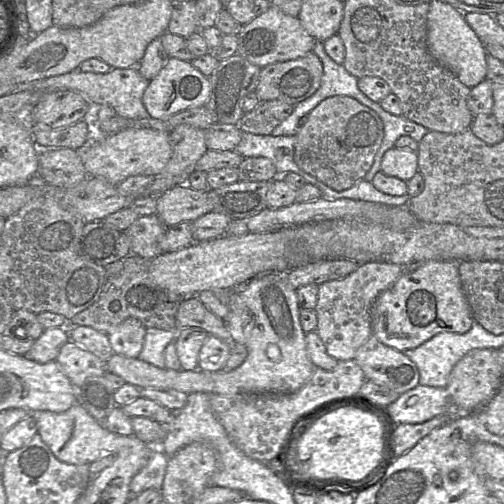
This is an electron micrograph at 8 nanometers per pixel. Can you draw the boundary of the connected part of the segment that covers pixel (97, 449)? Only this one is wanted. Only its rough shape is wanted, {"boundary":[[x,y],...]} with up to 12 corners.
{"boundary":[[77,402],[32,412],[37,434],[67,464],[142,443],[108,431]]}

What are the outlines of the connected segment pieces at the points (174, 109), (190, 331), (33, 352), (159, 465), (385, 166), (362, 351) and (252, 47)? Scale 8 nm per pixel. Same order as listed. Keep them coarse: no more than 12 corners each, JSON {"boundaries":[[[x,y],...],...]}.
{"boundaries":[[[170,57],[142,102],[165,120],[205,106],[209,78]],[[198,327],[177,331],[175,345],[182,370],[198,369],[208,335]],[[66,327],[45,329],[23,355],[55,361],[70,340]],[[153,448],[131,480],[130,492],[160,490],[169,457]],[[390,148],[381,171],[409,181],[418,172],[417,152]],[[374,335],[354,360],[366,380],[399,394],[417,366]],[[271,5],[242,26],[237,53],[251,64],[294,60],[315,41],[298,17]]]}

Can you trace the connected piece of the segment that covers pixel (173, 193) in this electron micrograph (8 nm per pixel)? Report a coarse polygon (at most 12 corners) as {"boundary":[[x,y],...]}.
{"boundary":[[176,185],[157,198],[168,228],[212,210],[208,191]]}

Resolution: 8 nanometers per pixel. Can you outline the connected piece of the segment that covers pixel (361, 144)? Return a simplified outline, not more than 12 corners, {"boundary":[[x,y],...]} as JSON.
{"boundary":[[348,96],[319,103],[294,161],[330,188],[364,179],[384,138]]}

